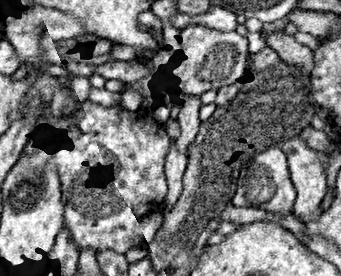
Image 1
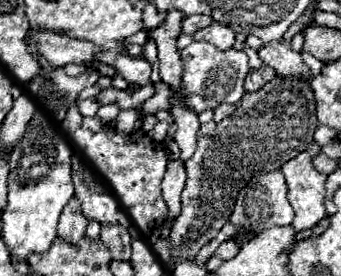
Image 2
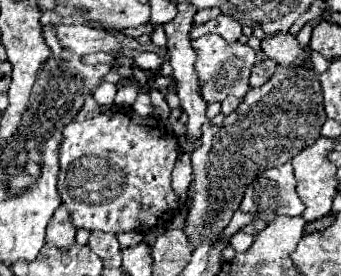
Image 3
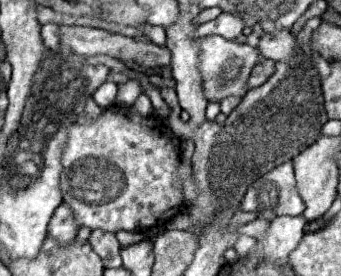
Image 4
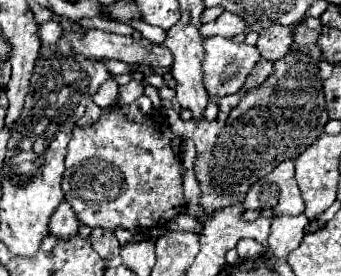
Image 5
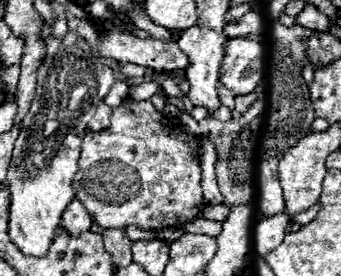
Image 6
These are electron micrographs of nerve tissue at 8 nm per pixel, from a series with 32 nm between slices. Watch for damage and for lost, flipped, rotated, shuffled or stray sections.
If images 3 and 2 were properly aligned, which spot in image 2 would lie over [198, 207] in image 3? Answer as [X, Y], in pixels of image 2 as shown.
[189, 215]

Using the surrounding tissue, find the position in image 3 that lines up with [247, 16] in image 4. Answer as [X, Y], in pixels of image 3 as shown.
[247, 16]

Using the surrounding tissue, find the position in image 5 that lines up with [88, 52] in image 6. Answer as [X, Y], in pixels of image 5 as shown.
[79, 52]

